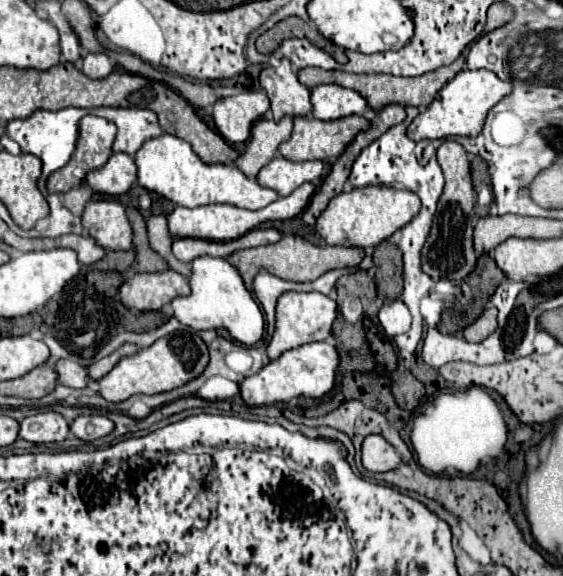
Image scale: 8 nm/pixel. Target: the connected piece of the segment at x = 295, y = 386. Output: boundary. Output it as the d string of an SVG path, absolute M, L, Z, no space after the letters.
M310 342L292 350L286 350L280 358L266 364L258 374L248 376L240 384L240 396L250 406L268 406L276 402L288 402L296 396L322 398L334 386L334 372L338 366L338 354L332 342Z

